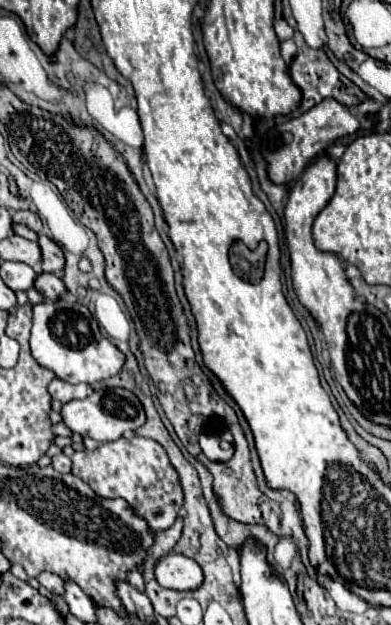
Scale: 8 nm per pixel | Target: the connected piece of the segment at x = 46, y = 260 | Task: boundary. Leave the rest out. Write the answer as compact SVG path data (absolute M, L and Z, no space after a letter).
M40 236L38 240L42 250L42 270L44 272L62 272L64 270L64 252L62 248L52 242L48 236Z

